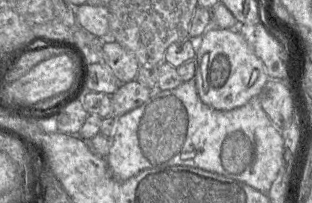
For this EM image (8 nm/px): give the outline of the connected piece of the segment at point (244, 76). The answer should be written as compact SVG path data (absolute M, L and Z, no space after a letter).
M209 28L196 54L195 83L202 102L213 109L229 111L258 97L269 76L264 63L237 29Z

